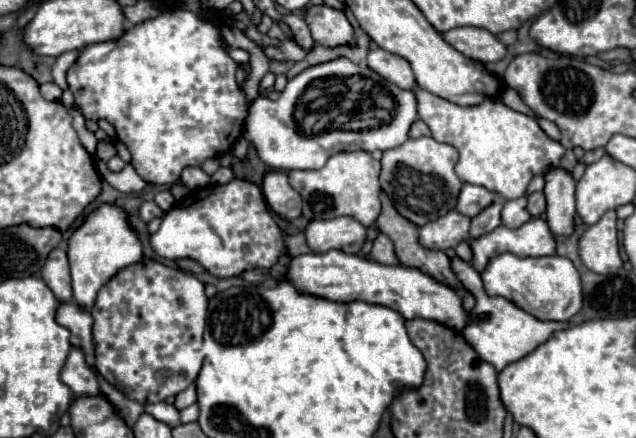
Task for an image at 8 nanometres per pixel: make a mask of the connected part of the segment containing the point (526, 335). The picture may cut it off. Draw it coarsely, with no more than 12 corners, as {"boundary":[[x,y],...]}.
{"boundary":[[452,259],[476,297],[462,335],[500,373],[568,323],[540,321],[486,295],[478,271]]}

